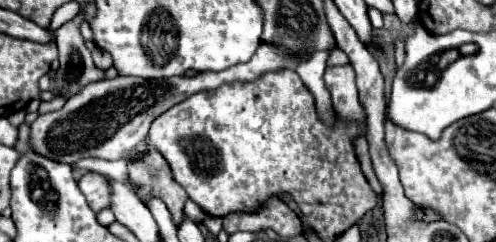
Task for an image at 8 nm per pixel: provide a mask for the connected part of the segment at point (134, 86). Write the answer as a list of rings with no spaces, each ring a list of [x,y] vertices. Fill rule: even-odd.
[[[260,43],[256,53],[250,61],[238,63],[226,71],[206,71],[196,73],[194,77],[170,77],[164,81],[156,79],[142,79],[142,77],[116,77],[116,79],[102,79],[96,83],[88,83],[76,95],[72,95],[66,105],[58,111],[40,115],[32,123],[32,141],[38,153],[62,161],[62,163],[76,163],[84,157],[100,157],[100,159],[124,159],[126,153],[136,147],[140,141],[146,139],[150,123],[172,105],[184,101],[186,97],[218,89],[224,83],[232,81],[254,81],[262,73],[268,71],[282,71],[288,67],[296,67],[298,63],[308,61],[312,51],[288,53],[276,43]]]

